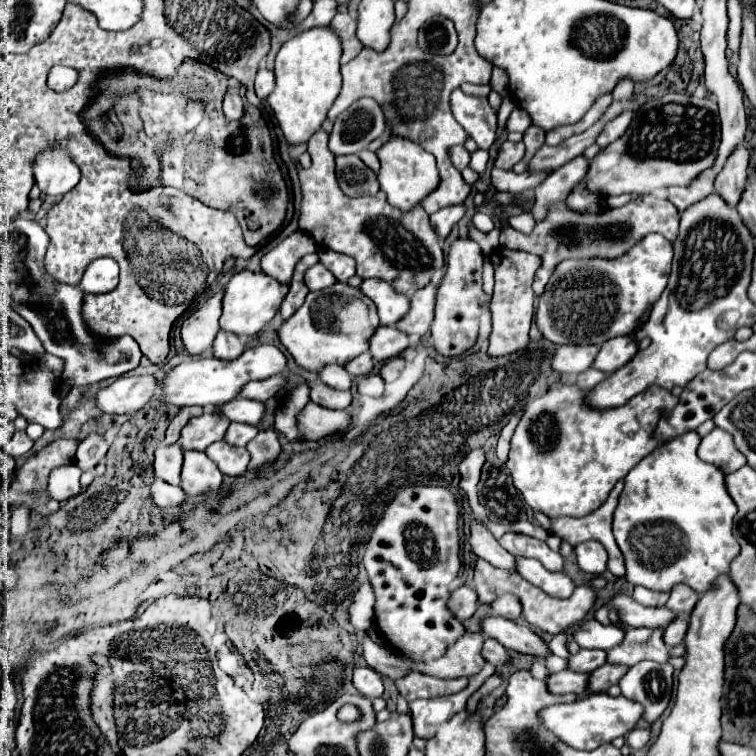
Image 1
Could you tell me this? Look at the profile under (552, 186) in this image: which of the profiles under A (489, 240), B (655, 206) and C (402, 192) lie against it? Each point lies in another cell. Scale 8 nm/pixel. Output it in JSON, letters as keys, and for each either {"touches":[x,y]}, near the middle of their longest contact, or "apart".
{"A":"apart","B":{"touches":[547,208]},"C":"apart"}

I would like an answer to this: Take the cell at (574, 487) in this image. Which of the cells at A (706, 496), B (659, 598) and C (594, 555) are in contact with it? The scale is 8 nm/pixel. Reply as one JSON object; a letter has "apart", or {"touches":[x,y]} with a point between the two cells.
{"A":{"touches":[640,461]},"B":"apart","C":"apart"}

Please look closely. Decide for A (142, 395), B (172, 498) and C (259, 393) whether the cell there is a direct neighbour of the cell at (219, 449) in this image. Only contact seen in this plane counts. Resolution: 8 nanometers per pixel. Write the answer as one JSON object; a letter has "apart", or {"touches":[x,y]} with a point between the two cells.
{"A":"apart","B":"apart","C":"apart"}

